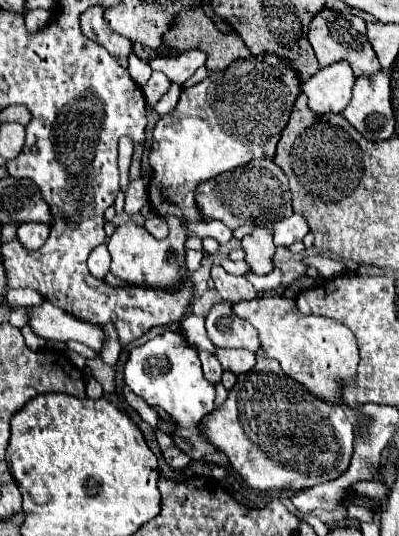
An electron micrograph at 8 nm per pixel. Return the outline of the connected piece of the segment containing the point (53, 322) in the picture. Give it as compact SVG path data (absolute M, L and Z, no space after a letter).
M46 300L38 306L26 306L24 310L28 314L28 326L36 336L44 340L58 340L58 342L76 340L100 352L104 342L102 328L88 322L80 322L70 314L64 314L64 310L52 306Z

